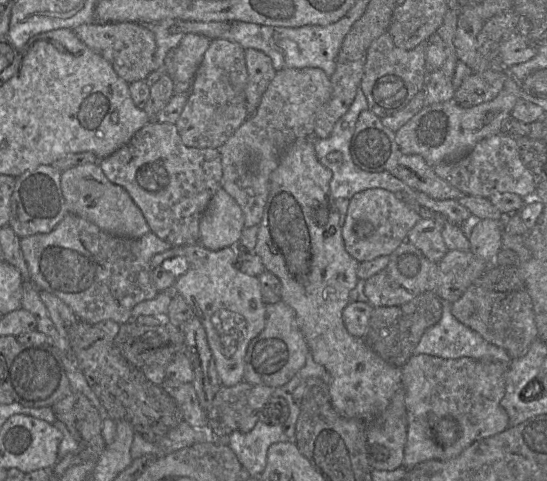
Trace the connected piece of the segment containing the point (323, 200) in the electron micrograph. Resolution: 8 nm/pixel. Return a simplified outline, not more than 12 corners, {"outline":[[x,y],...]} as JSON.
{"outline":[[315,137],[281,153],[253,251],[282,284],[331,404],[369,421],[402,387],[345,327],[345,249]]}

